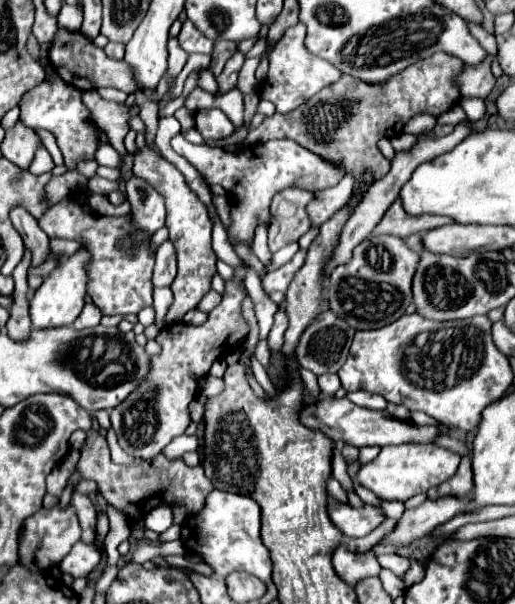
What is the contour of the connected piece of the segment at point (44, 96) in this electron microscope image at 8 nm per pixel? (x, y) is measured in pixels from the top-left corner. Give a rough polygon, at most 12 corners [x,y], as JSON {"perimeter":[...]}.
{"perimeter":[[56,70],[28,90],[20,120],[56,136],[74,170],[102,144],[76,86]]}

